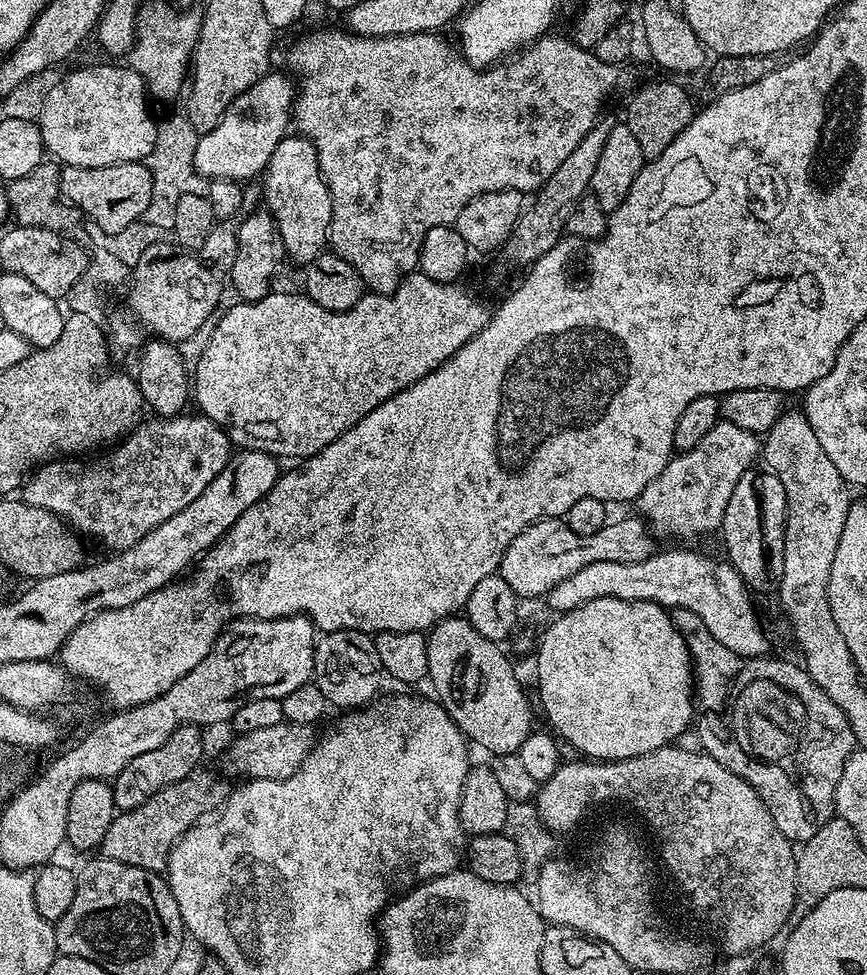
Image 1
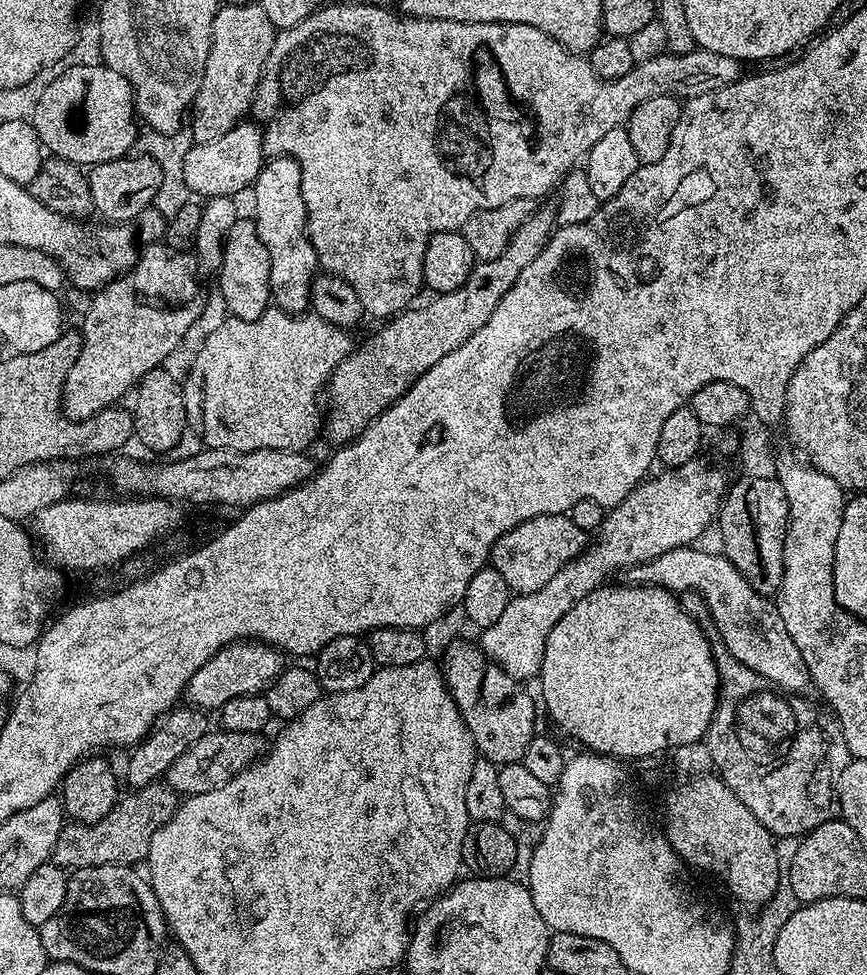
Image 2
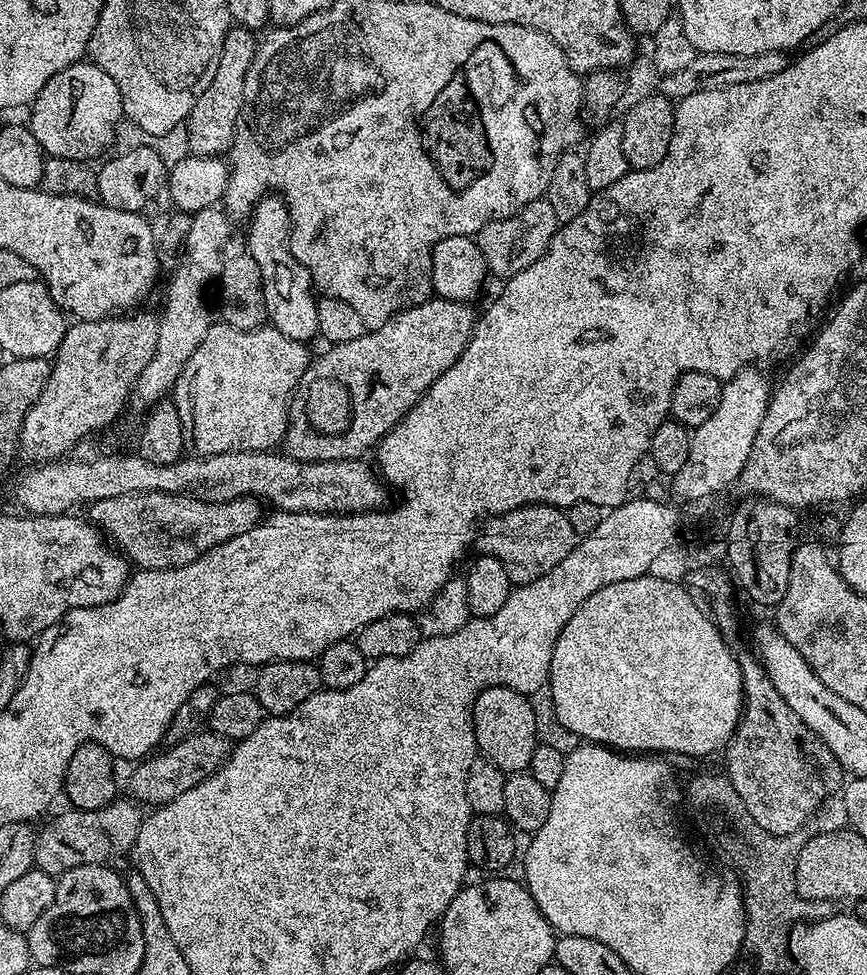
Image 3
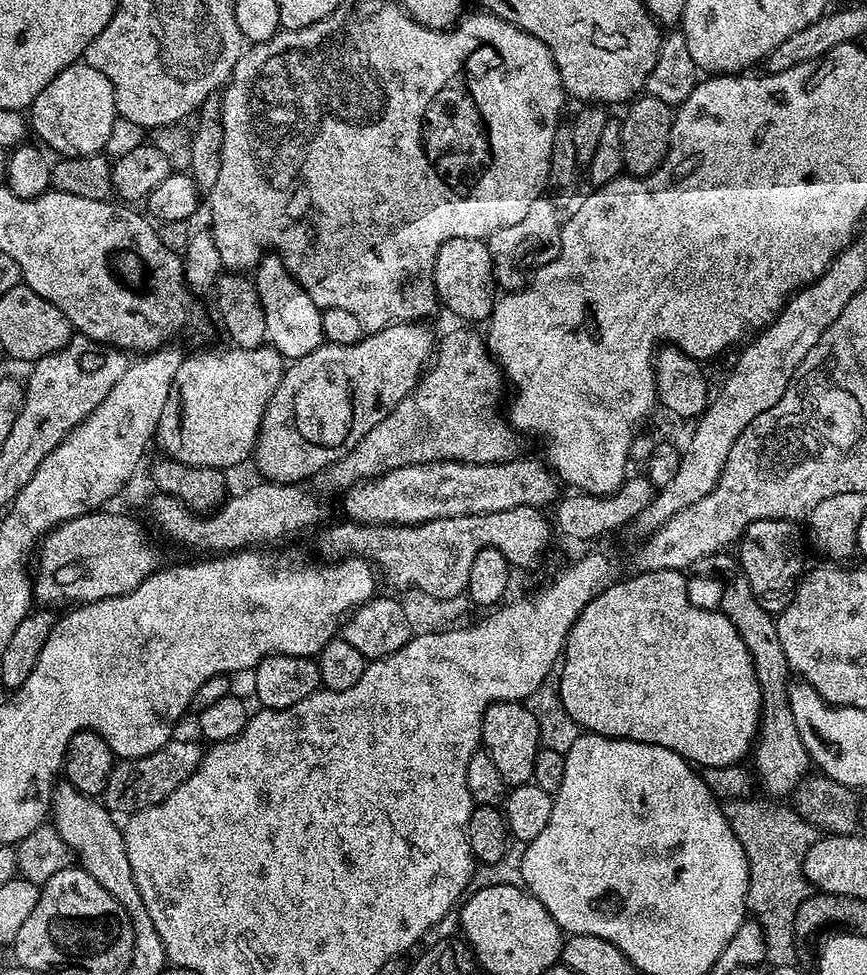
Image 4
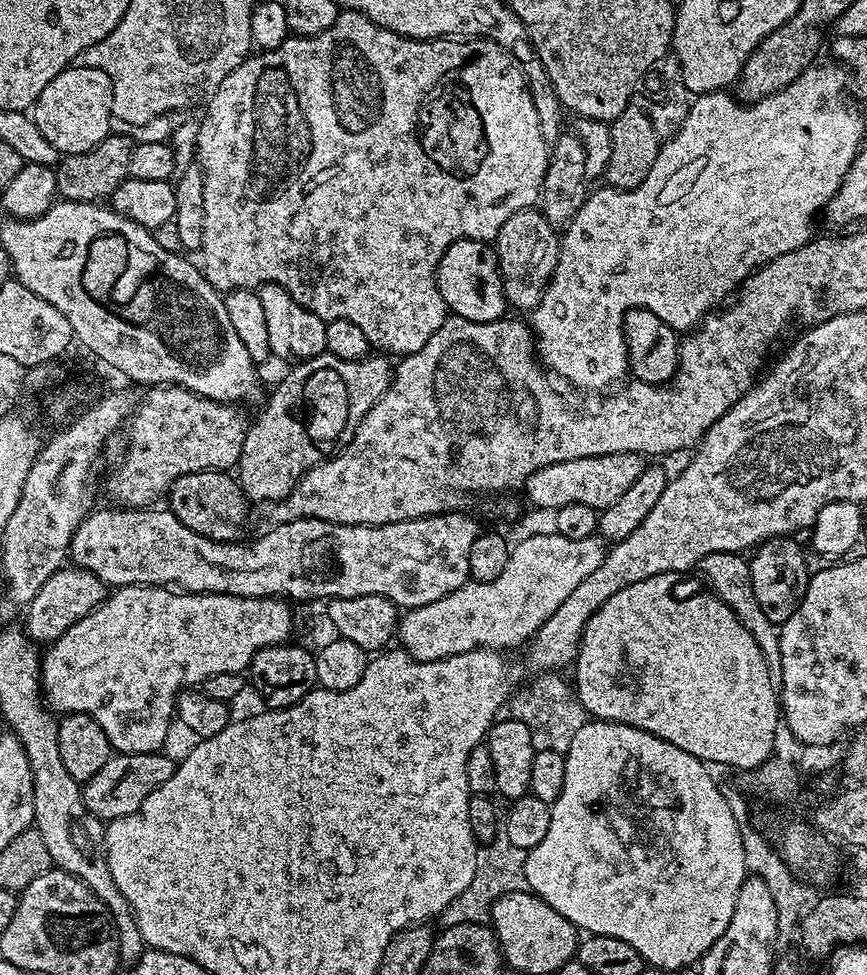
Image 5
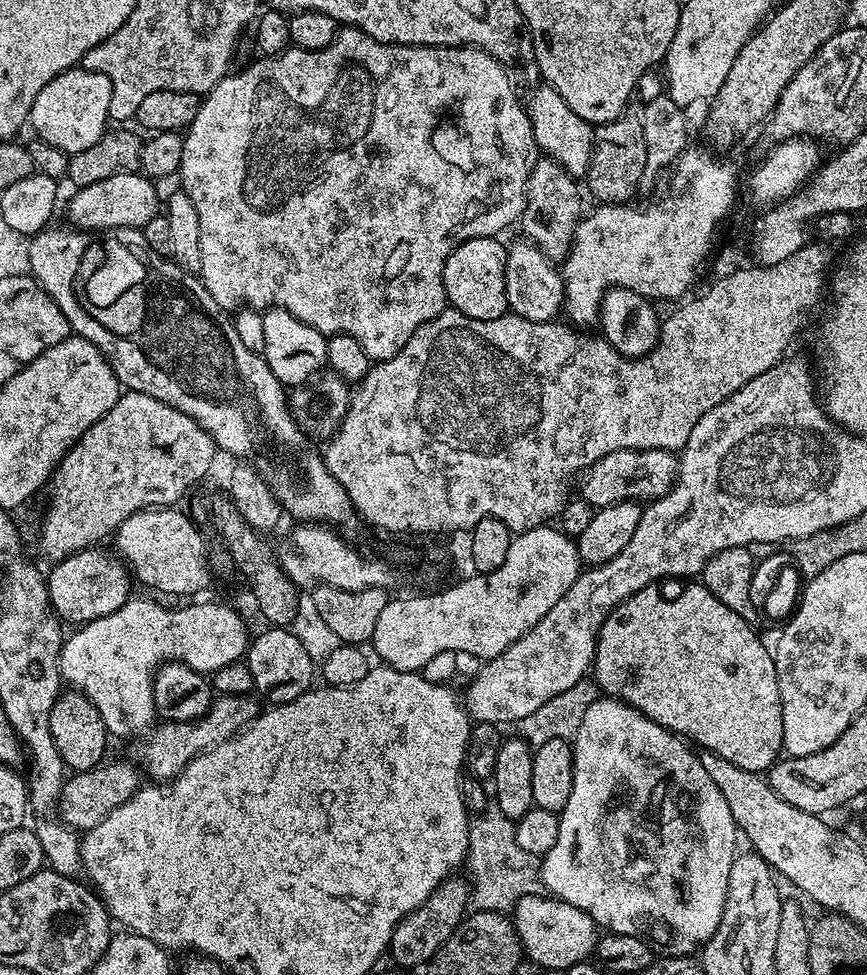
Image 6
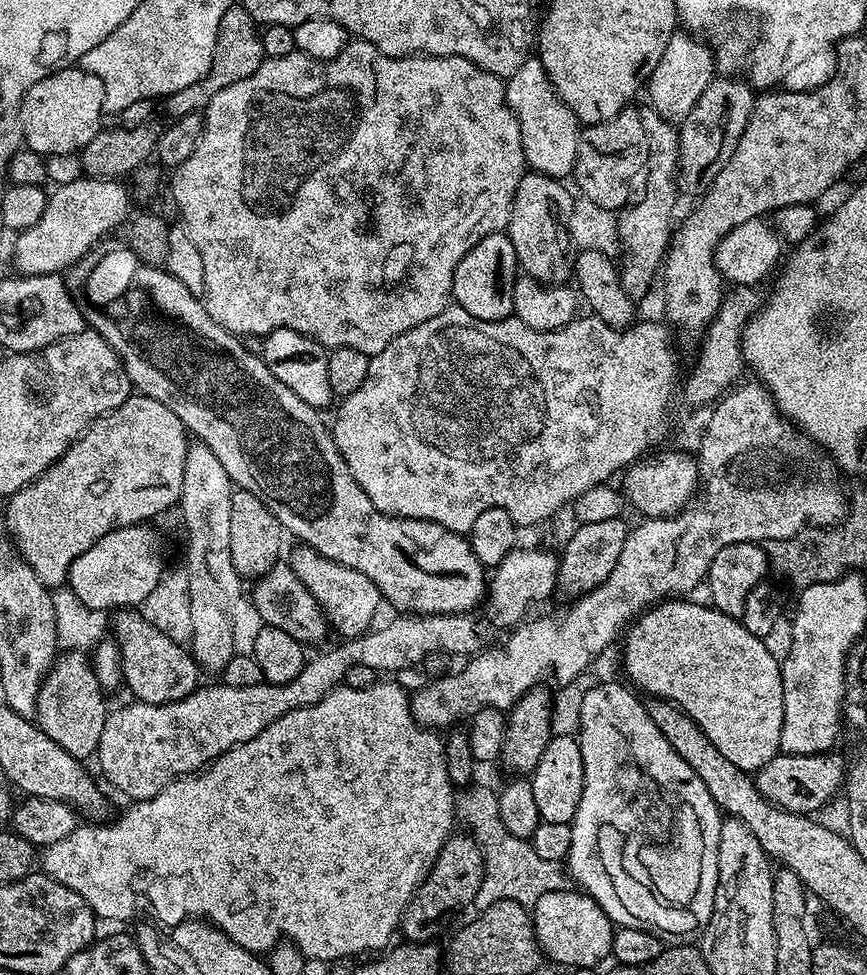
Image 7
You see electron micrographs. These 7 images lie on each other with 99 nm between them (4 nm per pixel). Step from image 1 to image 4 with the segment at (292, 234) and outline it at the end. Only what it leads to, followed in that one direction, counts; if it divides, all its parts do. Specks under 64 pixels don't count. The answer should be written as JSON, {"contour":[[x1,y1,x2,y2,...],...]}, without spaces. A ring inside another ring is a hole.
{"contour":[[275,254,265,255,264,259,254,269,254,279,258,290,258,298,262,302,262,310,266,314,267,343,271,347,277,348,281,356,288,362,318,350,320,345,325,343,322,318,320,317,322,309,316,305,314,298,310,298,310,294,306,294,306,290,302,290,302,286,290,274,290,270,286,265,280,261,279,256]]}

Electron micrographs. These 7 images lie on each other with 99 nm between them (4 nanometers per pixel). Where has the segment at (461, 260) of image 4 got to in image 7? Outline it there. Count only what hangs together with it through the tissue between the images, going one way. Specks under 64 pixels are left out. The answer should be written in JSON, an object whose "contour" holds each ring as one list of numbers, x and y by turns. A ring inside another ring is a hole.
{"contour":[[495,232,478,242,458,262,454,270,452,300,466,314,479,320,507,320,513,315,514,282,518,265,514,254,514,242,504,232]]}

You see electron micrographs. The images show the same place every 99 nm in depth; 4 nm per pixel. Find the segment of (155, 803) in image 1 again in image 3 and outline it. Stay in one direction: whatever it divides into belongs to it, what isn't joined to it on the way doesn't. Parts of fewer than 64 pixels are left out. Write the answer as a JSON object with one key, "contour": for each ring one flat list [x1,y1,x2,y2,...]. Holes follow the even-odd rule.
{"contour":[[117,798,96,812,67,810,68,812,58,813,44,829,39,829,35,867,59,878,63,872,69,872,78,866,103,864,111,861,111,856,120,856,123,852,131,853,136,847,138,830,145,818,145,813,139,810,141,811,131,799]]}

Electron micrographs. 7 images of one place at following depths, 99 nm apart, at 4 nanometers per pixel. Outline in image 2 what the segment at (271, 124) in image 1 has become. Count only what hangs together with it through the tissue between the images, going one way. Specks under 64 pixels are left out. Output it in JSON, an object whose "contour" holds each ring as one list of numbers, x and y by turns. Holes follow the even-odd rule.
{"contour":[[241,122,235,124,222,138,214,138,214,142,193,143,192,149,184,156,179,165,182,178,186,182,189,193,210,196,239,197,239,192,251,189,256,182,256,175,266,163,264,150,264,134,259,123]]}

